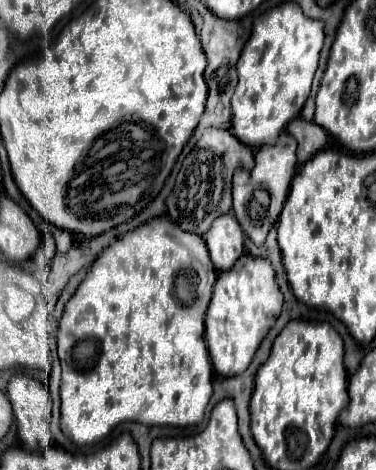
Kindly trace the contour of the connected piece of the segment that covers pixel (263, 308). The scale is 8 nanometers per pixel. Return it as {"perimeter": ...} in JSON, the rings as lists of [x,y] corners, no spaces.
{"perimeter":[[[244,254],[230,270],[220,272],[206,312],[206,344],[216,374],[242,374],[252,362],[258,344],[276,322],[280,310],[282,292],[274,280],[274,268],[266,258]]]}

